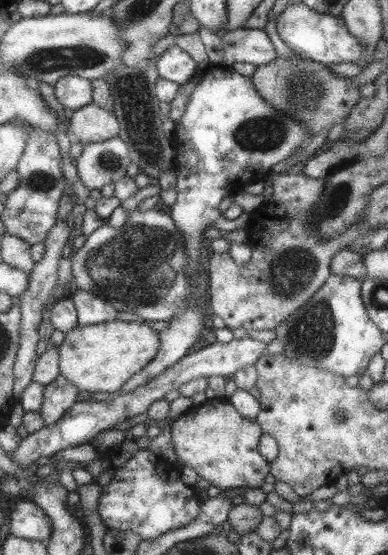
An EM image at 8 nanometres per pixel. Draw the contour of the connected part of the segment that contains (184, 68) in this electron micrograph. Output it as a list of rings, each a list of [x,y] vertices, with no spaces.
[[[178,45],[169,46],[155,60],[156,71],[160,78],[182,85],[194,78],[197,70],[196,62]]]

